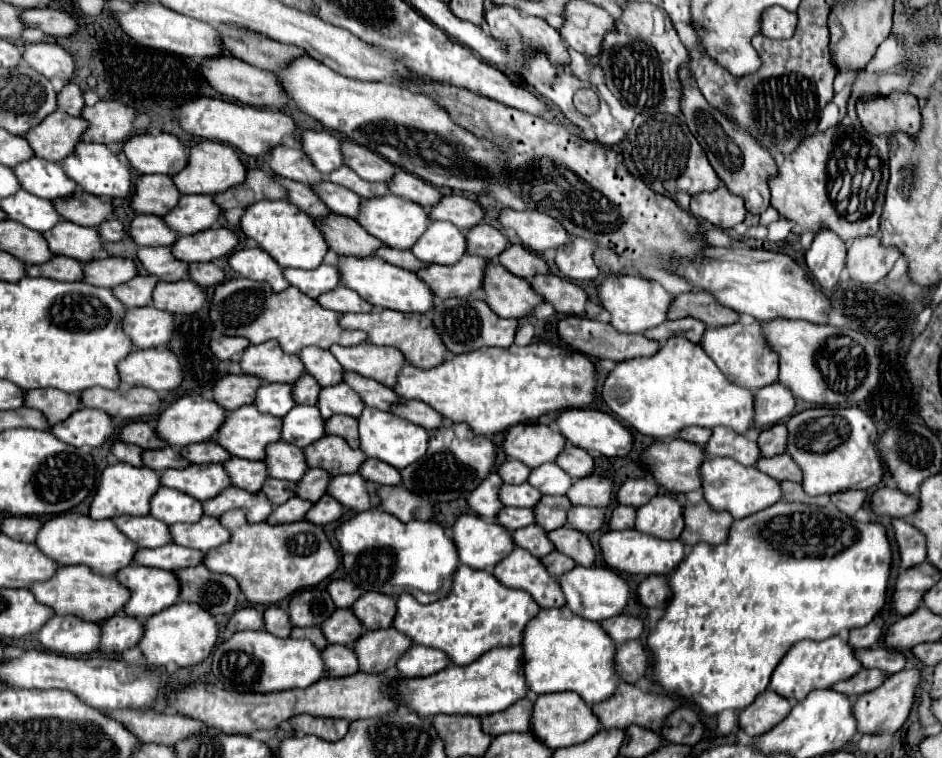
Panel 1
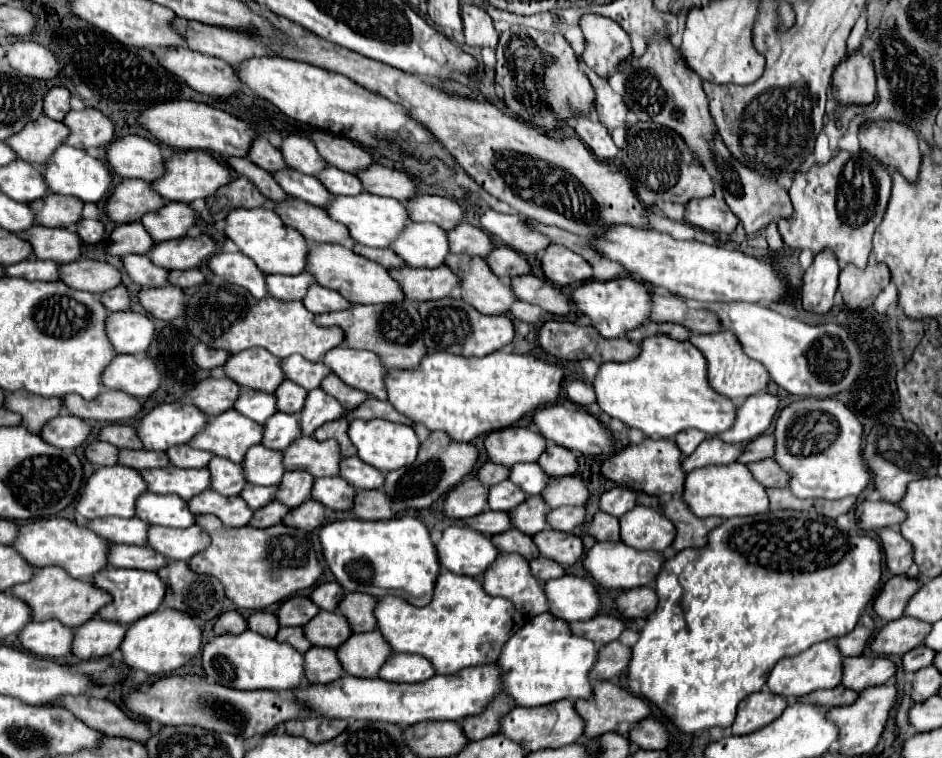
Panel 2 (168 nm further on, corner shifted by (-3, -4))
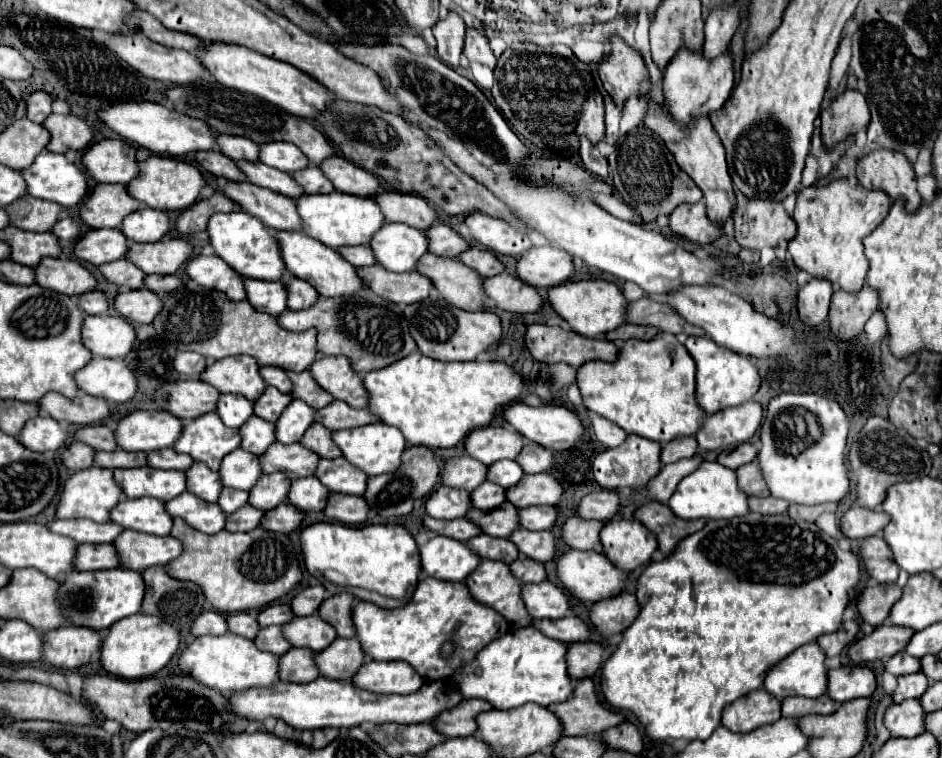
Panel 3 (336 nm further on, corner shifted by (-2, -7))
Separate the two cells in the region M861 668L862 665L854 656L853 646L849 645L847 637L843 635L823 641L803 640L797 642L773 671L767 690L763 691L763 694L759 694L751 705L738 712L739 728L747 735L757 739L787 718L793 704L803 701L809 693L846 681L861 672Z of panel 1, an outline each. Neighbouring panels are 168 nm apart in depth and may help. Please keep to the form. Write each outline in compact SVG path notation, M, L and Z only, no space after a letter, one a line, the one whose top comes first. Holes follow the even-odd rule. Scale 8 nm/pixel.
M843 635L823 641L803 640L789 649L787 655L779 662L768 688L785 697L793 705L803 701L816 689L830 688L838 682L846 681L861 672L861 668L862 665L854 656L853 646L849 645L847 637Z
M770 688L738 712L738 724L747 735L758 738L779 725L791 713L792 704Z

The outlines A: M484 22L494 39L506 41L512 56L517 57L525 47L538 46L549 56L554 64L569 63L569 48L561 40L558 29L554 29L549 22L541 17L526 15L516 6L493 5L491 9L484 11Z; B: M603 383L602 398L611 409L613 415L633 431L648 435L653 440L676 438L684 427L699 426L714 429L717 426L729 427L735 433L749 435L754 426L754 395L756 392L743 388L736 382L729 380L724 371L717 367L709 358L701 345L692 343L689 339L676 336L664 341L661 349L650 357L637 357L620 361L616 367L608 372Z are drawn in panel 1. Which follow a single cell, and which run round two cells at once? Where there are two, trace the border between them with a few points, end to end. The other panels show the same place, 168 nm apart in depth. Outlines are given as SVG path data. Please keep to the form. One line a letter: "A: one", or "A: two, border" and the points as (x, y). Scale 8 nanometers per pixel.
A: one
B: one

